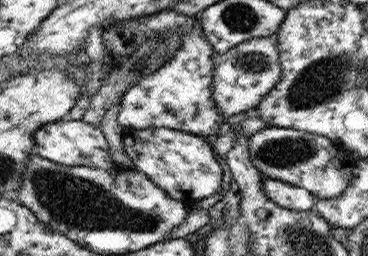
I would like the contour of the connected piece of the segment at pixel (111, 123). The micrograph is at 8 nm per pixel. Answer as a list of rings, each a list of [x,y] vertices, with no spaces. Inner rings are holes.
[[[114,105],[107,111],[107,117],[105,117],[105,121],[103,121],[101,130],[105,133],[105,137],[107,137],[109,145],[111,145],[113,162],[115,162],[119,168],[122,166],[126,170],[133,171],[136,169],[136,165],[126,153],[126,129],[119,120],[122,108],[123,105]]]

